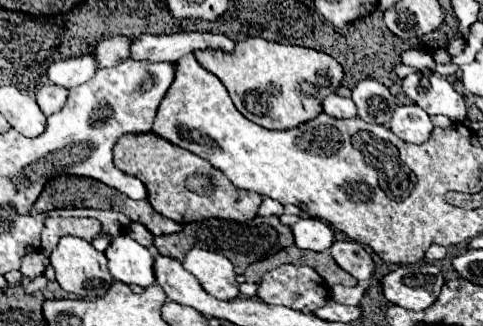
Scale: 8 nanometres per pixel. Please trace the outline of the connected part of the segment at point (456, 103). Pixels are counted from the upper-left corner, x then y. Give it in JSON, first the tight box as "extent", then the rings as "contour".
{"extent":[404,73,466,123],"contour":[[[410,73],[404,79],[404,93],[428,115],[446,115],[454,123],[466,119],[464,97],[438,73]]]}

